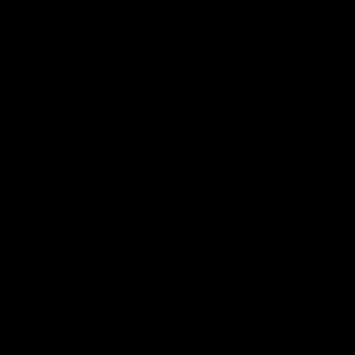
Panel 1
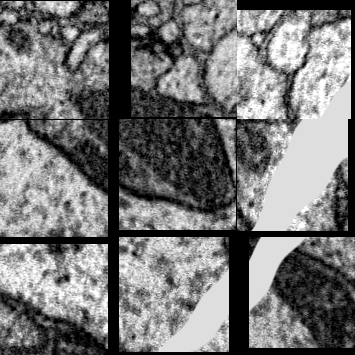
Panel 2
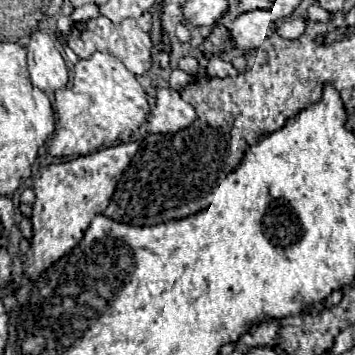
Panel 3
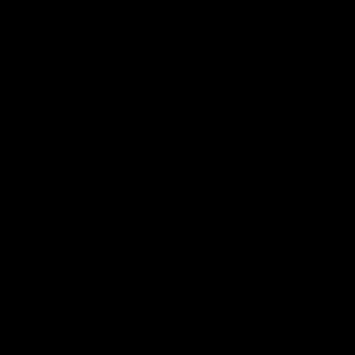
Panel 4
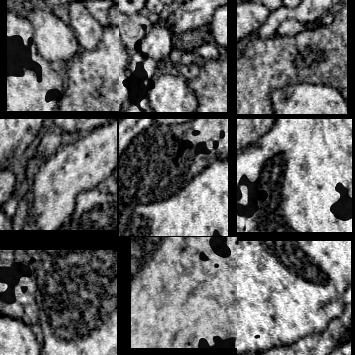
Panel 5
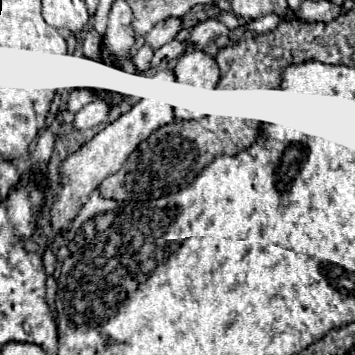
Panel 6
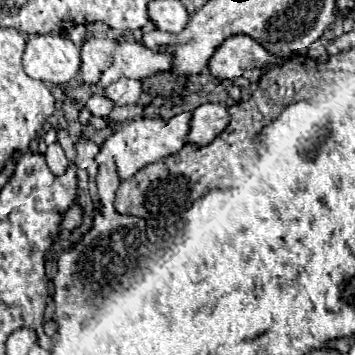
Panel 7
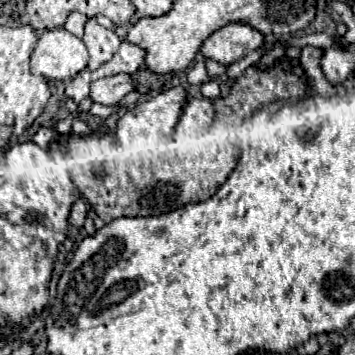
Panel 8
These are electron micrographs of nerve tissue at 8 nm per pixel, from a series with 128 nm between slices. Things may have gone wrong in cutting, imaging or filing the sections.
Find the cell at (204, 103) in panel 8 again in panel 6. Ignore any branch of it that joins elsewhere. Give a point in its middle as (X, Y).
(198, 78)

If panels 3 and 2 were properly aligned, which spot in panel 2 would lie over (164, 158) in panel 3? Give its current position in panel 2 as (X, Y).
(176, 125)

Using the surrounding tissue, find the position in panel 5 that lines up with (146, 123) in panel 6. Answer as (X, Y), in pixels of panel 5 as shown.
(133, 130)

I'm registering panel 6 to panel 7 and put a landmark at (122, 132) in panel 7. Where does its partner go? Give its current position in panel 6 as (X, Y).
(140, 104)

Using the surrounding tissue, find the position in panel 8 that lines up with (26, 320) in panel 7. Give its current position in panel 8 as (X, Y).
(28, 322)

